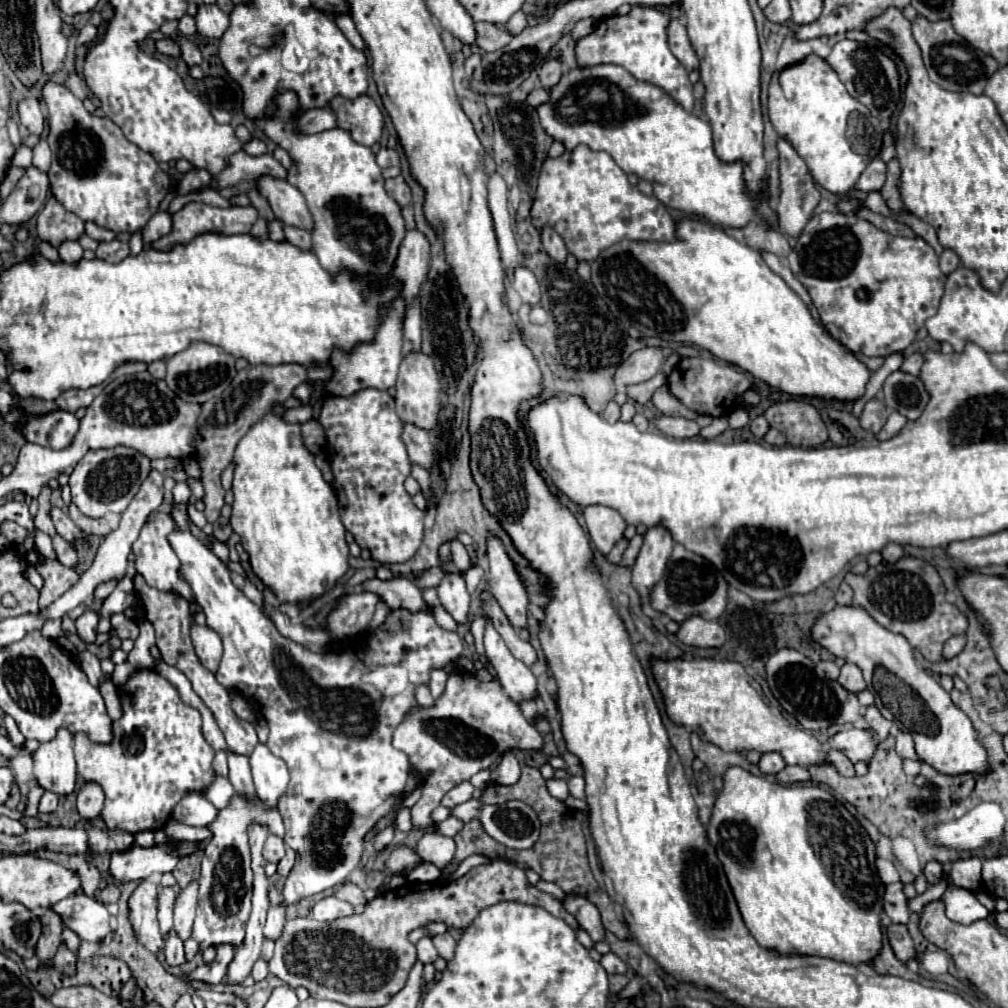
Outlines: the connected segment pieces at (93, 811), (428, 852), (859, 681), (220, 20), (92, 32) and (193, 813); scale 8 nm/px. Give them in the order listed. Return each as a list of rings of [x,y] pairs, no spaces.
[[[84,784],[78,792],[78,814],[86,818],[86,822],[100,816],[104,808],[104,792],[98,784]]]
[[[426,832],[416,846],[416,852],[422,856],[422,860],[436,864],[440,870],[454,858],[454,850],[454,840],[438,832]]]
[[[848,662],[840,668],[840,678],[838,678],[838,682],[840,682],[846,690],[856,692],[856,694],[866,688],[866,682],[864,682],[864,678],[862,678],[862,670],[858,670],[858,666],[848,664]]]
[[[216,4],[198,6],[194,20],[196,20],[198,34],[208,38],[220,38],[228,28],[228,14],[224,14]]]
[[[86,24],[86,26],[78,32],[78,44],[90,44],[96,36],[98,36],[98,28],[92,26],[92,24]]]
[[[192,792],[178,802],[172,816],[188,826],[208,826],[218,816],[218,808],[210,804],[204,796]]]

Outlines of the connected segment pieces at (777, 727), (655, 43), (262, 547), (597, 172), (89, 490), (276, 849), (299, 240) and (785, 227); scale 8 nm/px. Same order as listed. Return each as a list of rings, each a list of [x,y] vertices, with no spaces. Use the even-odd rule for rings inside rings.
[[[678,658],[678,660],[654,660],[654,676],[664,696],[666,712],[672,722],[698,732],[706,742],[720,746],[722,750],[756,750],[778,752],[786,764],[820,766],[828,762],[826,750],[810,734],[788,722],[782,712],[770,706],[756,680],[752,680],[744,666],[730,660],[706,660],[706,658]]]
[[[634,6],[626,16],[608,16],[596,22],[594,30],[576,40],[576,60],[578,66],[598,66],[598,64],[618,64],[626,68],[634,78],[646,80],[664,88],[676,102],[684,106],[684,110],[694,108],[692,82],[688,80],[686,68],[676,60],[676,56],[668,48],[666,28],[670,24],[670,16],[656,6]]]
[[[276,406],[272,412],[268,412],[260,422],[256,422],[248,434],[240,440],[236,452],[234,452],[234,462],[236,462],[236,472],[234,472],[234,502],[232,502],[232,530],[240,536],[240,542],[244,546],[244,550],[250,556],[250,566],[252,572],[264,582],[266,588],[270,588],[274,592],[274,596],[280,602],[288,602],[288,604],[298,604],[298,602],[310,602],[314,598],[320,598],[324,592],[328,592],[348,570],[348,544],[344,540],[344,524],[340,522],[340,512],[338,512],[338,500],[336,500],[336,492],[332,490],[332,486],[322,478],[320,470],[314,464],[312,454],[304,448],[302,444],[302,436],[300,436],[300,424],[286,424],[282,420],[282,408]]]
[[[576,146],[558,158],[546,158],[538,176],[530,218],[540,230],[542,226],[552,226],[578,262],[594,262],[602,250],[622,240],[676,240],[676,220],[666,206],[656,196],[646,196],[632,186],[626,172],[610,158],[610,154],[594,152],[588,146]]]
[[[116,446],[110,450],[90,450],[70,474],[72,502],[90,518],[100,518],[108,512],[124,512],[130,500],[136,496],[140,484],[150,474],[152,466],[144,454],[128,446]],[[118,486],[118,494],[116,494]]]
[[[270,834],[266,844],[264,844],[264,858],[268,862],[280,862],[284,858],[284,854],[286,854],[286,846],[284,846],[282,838]]]
[[[284,226],[284,234],[286,240],[294,246],[298,246],[300,250],[310,250],[312,252],[312,242],[310,242],[310,232],[294,228],[294,226]]]
[[[778,140],[778,154],[780,154],[780,202],[776,206],[776,218],[778,218],[778,228],[786,234],[796,238],[810,216],[814,214],[814,208],[820,202],[820,192],[814,184],[814,178],[806,166],[806,162],[796,154],[796,150],[786,142]]]

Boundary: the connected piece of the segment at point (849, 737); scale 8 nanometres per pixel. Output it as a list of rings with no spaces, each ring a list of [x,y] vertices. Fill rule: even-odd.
[[[846,728],[830,740],[830,746],[842,750],[852,762],[868,762],[874,756],[876,744],[876,736],[870,728]]]

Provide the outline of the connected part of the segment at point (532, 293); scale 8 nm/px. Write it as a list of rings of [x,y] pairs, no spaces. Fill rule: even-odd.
[[[516,268],[512,278],[512,288],[518,292],[522,302],[526,304],[538,304],[540,302],[540,286],[534,274],[528,268]]]

